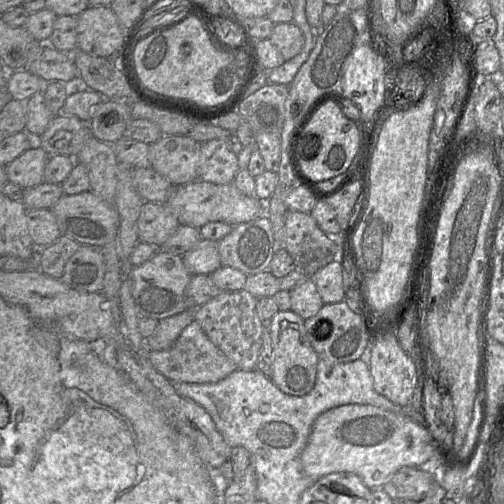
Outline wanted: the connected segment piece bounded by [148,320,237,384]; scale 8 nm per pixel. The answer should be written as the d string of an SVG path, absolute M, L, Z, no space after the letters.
M195 320L181 332L170 348L148 351L148 359L153 367L171 382L215 383L237 370L237 366L211 342Z

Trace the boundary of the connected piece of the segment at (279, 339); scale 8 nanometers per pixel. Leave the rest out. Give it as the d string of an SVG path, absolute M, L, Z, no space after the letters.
M292 310L278 311L268 322L273 342L273 365L271 380L284 393L304 396L314 387L319 355L311 346L305 331L304 319Z

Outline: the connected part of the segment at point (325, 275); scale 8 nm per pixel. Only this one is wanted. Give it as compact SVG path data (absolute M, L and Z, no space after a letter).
M332 261L316 271L311 277L324 304L344 301L342 263Z

